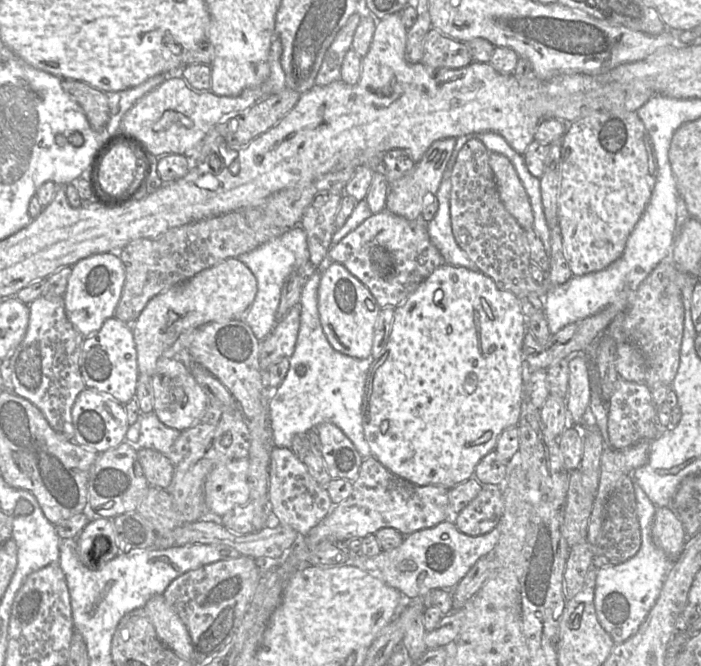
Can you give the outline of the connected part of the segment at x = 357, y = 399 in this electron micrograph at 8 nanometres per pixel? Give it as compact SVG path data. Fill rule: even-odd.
M320 271L310 274L303 286L298 305L301 308L300 328L295 350L289 358L289 370L283 382L272 392L268 402L273 444L290 448L296 434L307 434L321 423L335 424L352 441L360 456L372 455L362 425L361 407L370 369L370 358L356 359L336 351L323 332L318 312ZM299 364L306 366L304 376L297 374Z

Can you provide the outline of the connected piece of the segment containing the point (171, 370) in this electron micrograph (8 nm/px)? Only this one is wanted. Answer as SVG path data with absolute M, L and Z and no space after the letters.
M182 359L161 361L151 376L153 411L167 427L180 432L195 426L209 406L208 397L191 374L188 363Z

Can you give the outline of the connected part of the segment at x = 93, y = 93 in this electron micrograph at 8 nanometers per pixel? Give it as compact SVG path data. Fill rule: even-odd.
M62 79L62 87L82 107L95 131L106 130L110 119L107 93L88 83L73 79Z

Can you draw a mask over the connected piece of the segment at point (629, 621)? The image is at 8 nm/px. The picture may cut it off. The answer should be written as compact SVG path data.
M631 474L637 505L637 516L641 532L641 546L627 561L597 569L594 604L597 619L615 644L622 643L634 635L657 601L673 561L658 548L652 539L652 524L656 507Z

